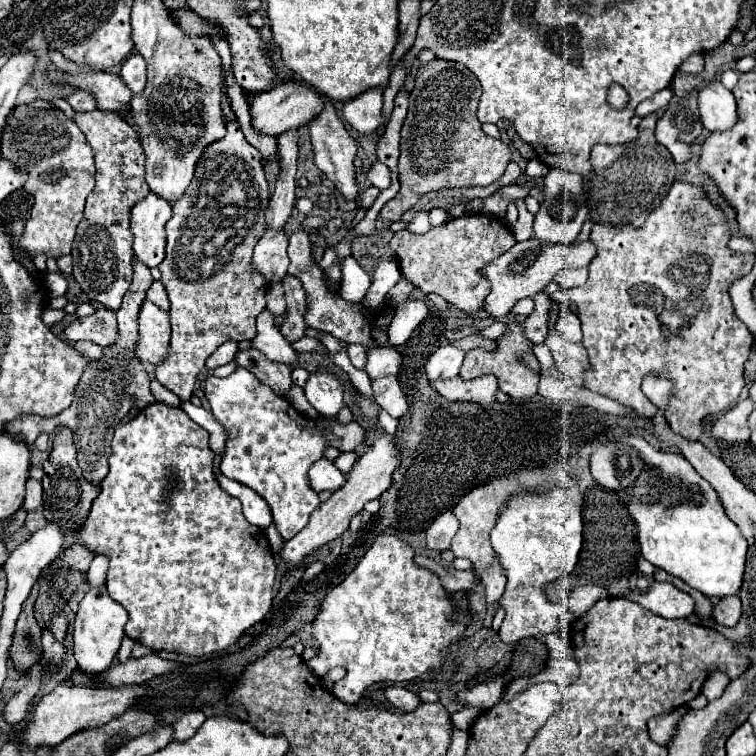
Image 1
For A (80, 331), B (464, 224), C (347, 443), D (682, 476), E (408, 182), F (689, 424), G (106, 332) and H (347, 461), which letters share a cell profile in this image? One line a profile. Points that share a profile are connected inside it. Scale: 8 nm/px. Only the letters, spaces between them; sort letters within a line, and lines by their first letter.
A G
B
C
D
E
F
H

